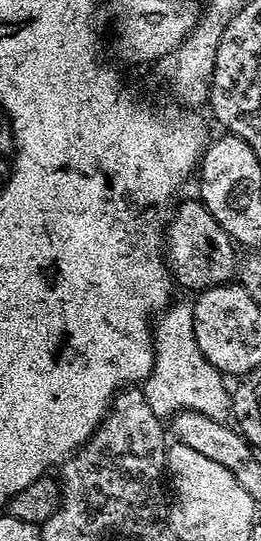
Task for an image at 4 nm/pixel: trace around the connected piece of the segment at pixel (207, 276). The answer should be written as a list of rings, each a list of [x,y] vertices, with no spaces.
[[[179,200],[178,210],[176,205],[173,212],[169,214],[168,224],[164,229],[164,249],[168,254],[168,268],[173,280],[177,284],[179,281],[186,289],[201,291],[235,280],[236,245],[220,227],[220,223],[216,223],[216,219],[207,211],[201,200],[193,200]]]

